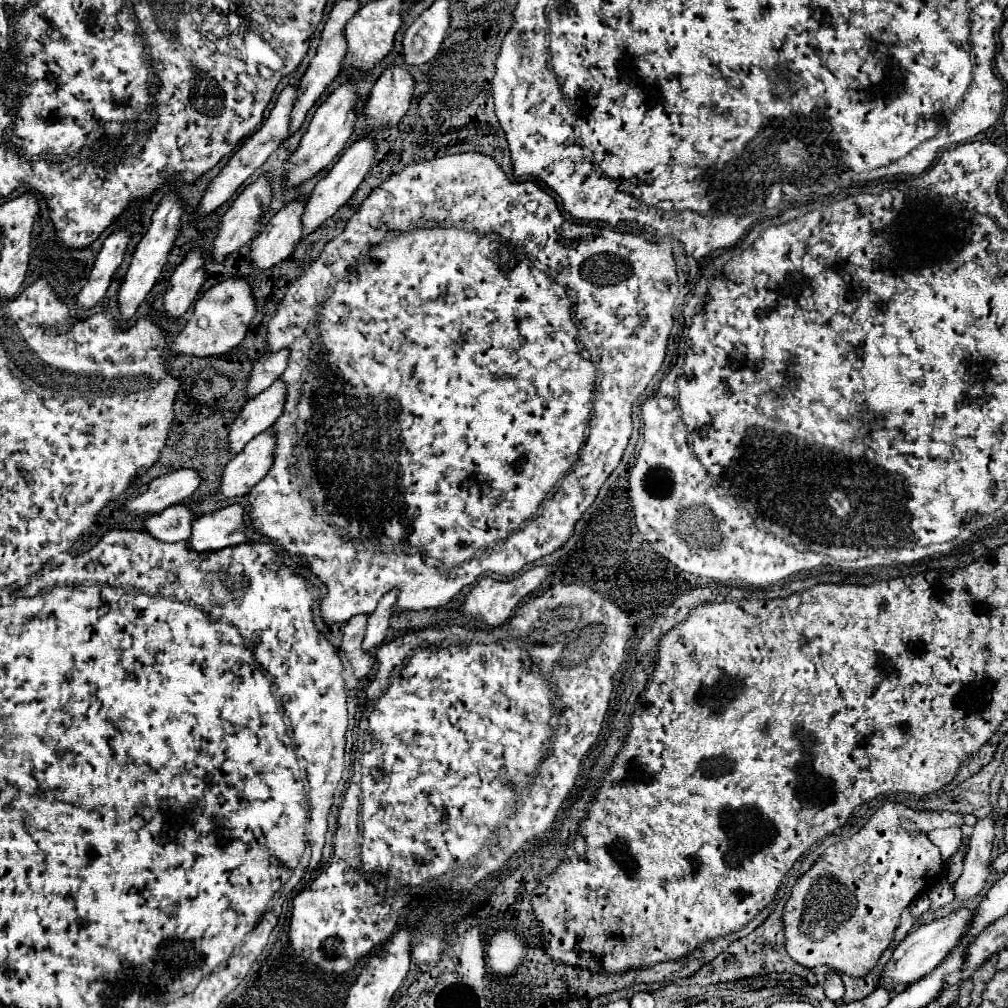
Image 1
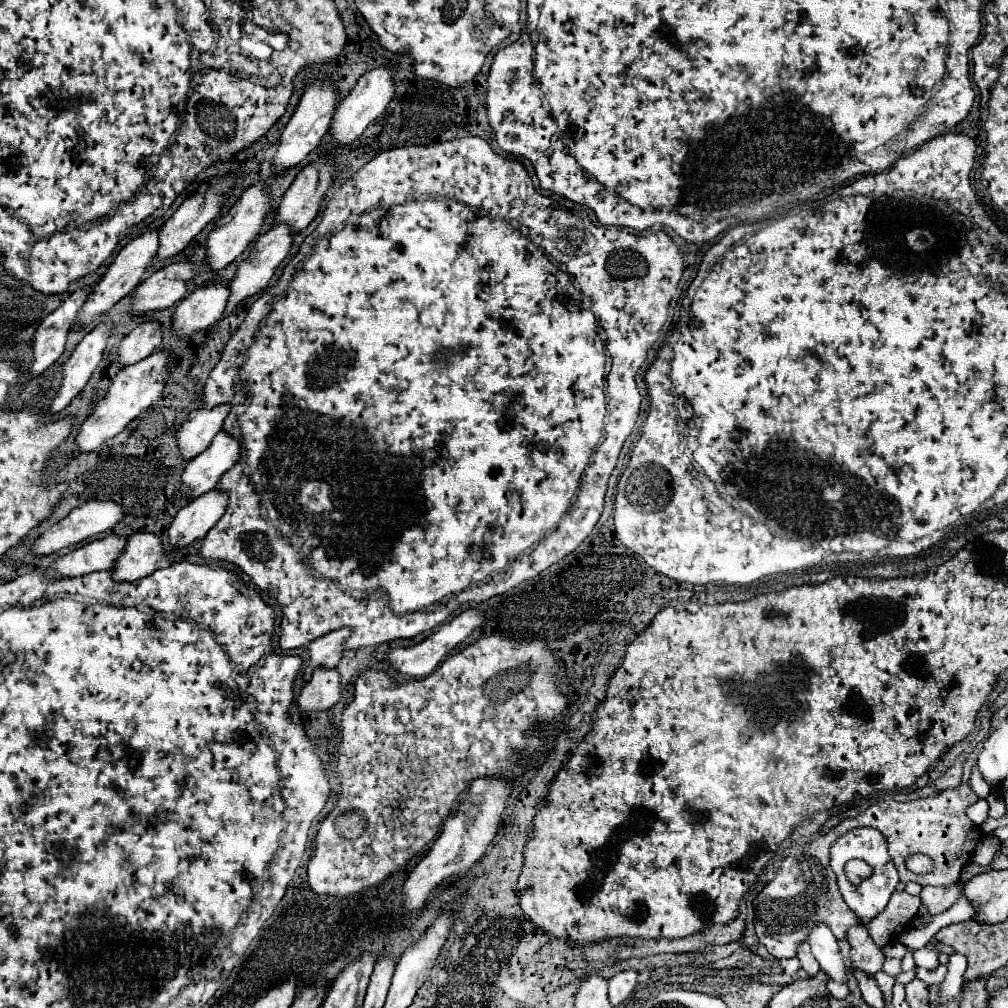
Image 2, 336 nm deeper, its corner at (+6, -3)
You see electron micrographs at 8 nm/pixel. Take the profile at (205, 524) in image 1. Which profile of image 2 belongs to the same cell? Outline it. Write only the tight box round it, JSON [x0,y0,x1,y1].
[114,532,172,582]

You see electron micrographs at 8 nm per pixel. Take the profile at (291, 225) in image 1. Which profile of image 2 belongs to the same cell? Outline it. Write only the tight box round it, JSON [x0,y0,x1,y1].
[174,280,230,336]

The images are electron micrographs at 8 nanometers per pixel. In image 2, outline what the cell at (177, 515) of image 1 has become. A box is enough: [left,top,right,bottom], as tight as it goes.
[52,534,128,576]

